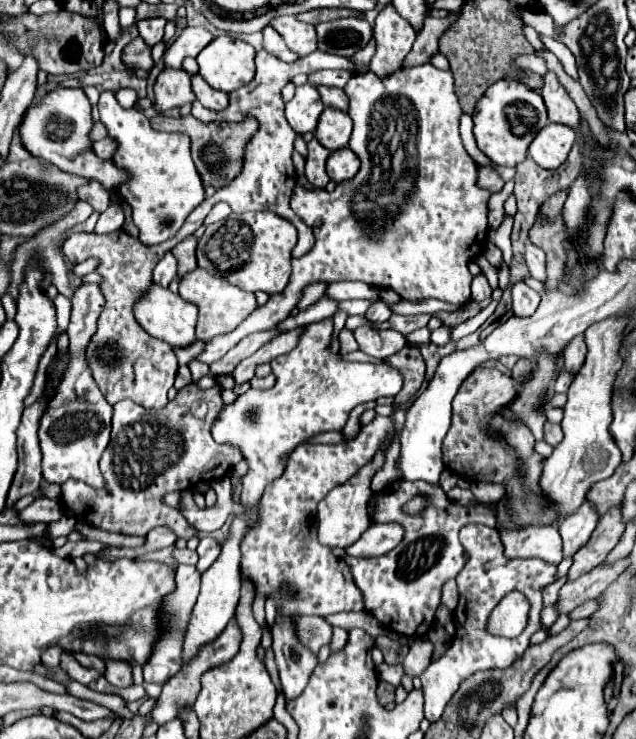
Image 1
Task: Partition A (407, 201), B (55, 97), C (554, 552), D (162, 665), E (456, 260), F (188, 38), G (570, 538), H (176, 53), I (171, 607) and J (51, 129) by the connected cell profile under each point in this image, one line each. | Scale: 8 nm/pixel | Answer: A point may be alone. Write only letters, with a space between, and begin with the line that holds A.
A E
B J
C
D I
F H
G

